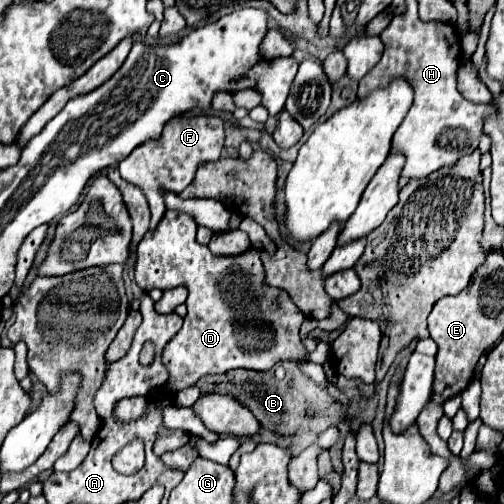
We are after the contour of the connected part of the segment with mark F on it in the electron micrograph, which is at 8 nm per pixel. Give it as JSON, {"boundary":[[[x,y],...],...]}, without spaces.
{"boundary":[[[186,114],[186,116],[176,116],[174,120],[168,120],[158,140],[148,140],[148,144],[140,144],[138,148],[134,148],[130,156],[126,156],[126,160],[118,164],[122,178],[142,188],[144,196],[148,198],[148,204],[152,210],[150,230],[154,230],[160,224],[166,212],[162,192],[171,191],[177,194],[182,192],[192,182],[198,164],[208,162],[208,160],[212,162],[218,160],[222,148],[224,148],[224,126],[218,116],[206,116],[206,114],[188,116]]]}

